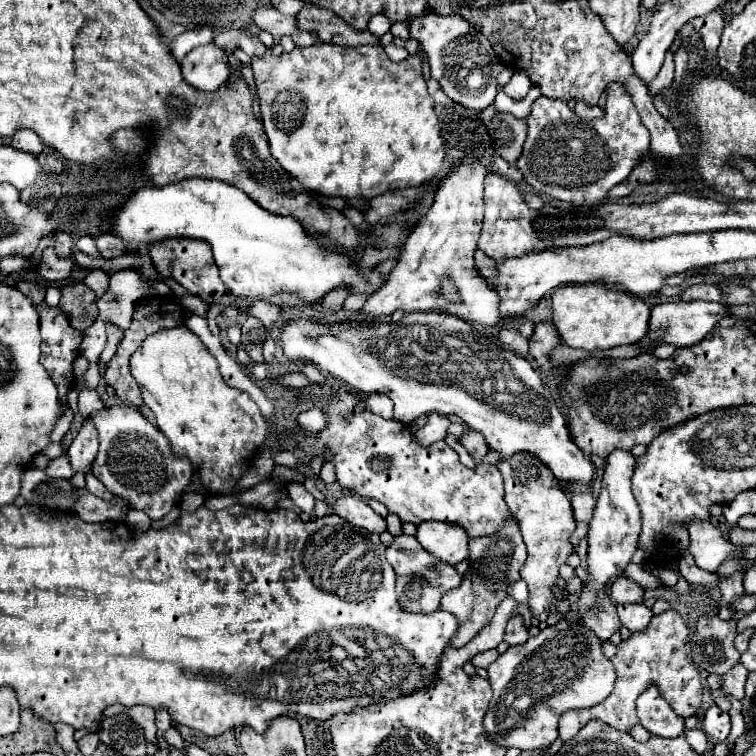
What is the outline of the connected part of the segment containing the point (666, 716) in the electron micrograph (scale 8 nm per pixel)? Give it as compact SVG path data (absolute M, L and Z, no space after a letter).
M655 687L643 691L637 701L637 717L639 723L651 733L659 737L679 737L683 733L683 717L679 717L659 695Z

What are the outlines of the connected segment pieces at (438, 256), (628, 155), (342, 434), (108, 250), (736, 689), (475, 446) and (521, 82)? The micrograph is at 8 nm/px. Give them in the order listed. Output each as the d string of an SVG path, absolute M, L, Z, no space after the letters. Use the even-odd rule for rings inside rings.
M455 167L451 175L443 181L443 187L439 187L435 195L435 203L429 209L425 221L421 221L415 231L409 235L401 259L389 273L387 283L367 299L363 305L363 313L371 315L371 319L381 319L385 315L393 315L395 311L403 313L413 313L413 311L447 311L451 315L457 315L461 319L467 319L467 323L481 323L481 325L495 325L499 323L499 293L493 287L487 287L487 283L475 273L475 247L481 231L481 221L483 221L483 171L479 167ZM449 275L455 285L459 287L461 293L461 303L447 303L445 299L439 299L437 287L439 287L439 277Z
M611 83L605 117L579 119L565 101L539 97L527 117L529 133L517 169L537 195L575 205L599 205L607 191L623 183L637 159L649 151L649 131L641 123L631 95Z
M331 387L329 399L319 399L319 401L317 401L317 407L327 415L327 425L325 425L325 429L323 429L321 433L317 433L317 435L309 435L309 433L301 435L299 441L297 441L297 449L301 449L301 451L303 451L305 455L309 455L309 457L323 457L323 459L327 459L327 457L325 457L325 449L331 451L331 453L333 453L331 461L333 461L333 465L335 465L337 483L339 483L341 487L353 491L353 493L359 495L359 497L367 497L367 499L377 499L377 501L381 501L381 503L389 509L389 513L399 515L401 521L415 523L415 525L419 525L421 521L447 521L447 523L457 523L457 525L465 527L465 531L467 531L469 537L493 535L495 531L499 531L499 527L503 527L503 523L511 517L511 511L509 511L509 507L507 507L507 503L505 503L505 499L503 499L503 479L501 479L501 473L497 471L495 465L479 463L479 465L475 467L475 471L473 471L473 469L467 469L467 467L459 461L459 455L457 455L445 441L433 443L431 447L417 447L417 445L415 445L415 437L413 437L413 433L407 429L407 425L403 425L403 423L399 423L399 421L387 421L387 419L383 419L381 415L371 413L369 409L365 409L365 411L361 411L361 413L355 413L353 409L355 409L355 405L357 405L359 401L361 401L361 397L359 397L357 393L351 393L349 389L345 389L345 387Z
M105 233L105 235L97 237L97 249L101 251L103 257L119 257L119 255L127 253L127 243L125 243L125 239L121 239L117 235Z
M737 663L731 671L727 671L721 677L721 689L725 693L729 693L731 697L735 697L735 699L741 701L745 697L745 681L747 681L747 675L749 675L749 671L741 663Z
M467 431L467 433L461 437L461 445L467 449L467 453L469 453L477 463L479 463L479 461L487 455L487 451L489 451L483 435L479 435L479 433L475 433L475 431Z
M515 71L511 81L503 87L503 91L515 99L515 101L521 101L525 95L527 95L529 89L531 89L531 81L527 79L527 73L525 71Z

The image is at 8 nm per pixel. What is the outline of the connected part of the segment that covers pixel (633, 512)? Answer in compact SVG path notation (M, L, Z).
M613 451L607 457L607 467L601 479L601 493L597 497L597 507L589 523L587 581L581 583L581 591L577 597L577 615L579 615L577 619L583 627L591 629L601 641L609 641L609 637L617 633L621 627L615 603L607 593L609 583L615 581L625 571L625 567L631 563L633 553L639 547L637 541L641 533L641 515L637 501L631 493L633 469L635 469L635 457L629 451Z

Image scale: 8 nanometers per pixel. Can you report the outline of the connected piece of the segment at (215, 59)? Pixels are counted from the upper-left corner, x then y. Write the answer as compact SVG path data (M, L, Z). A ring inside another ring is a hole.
M215 43L195 47L181 61L181 73L191 87L207 93L217 91L229 79L227 53Z

